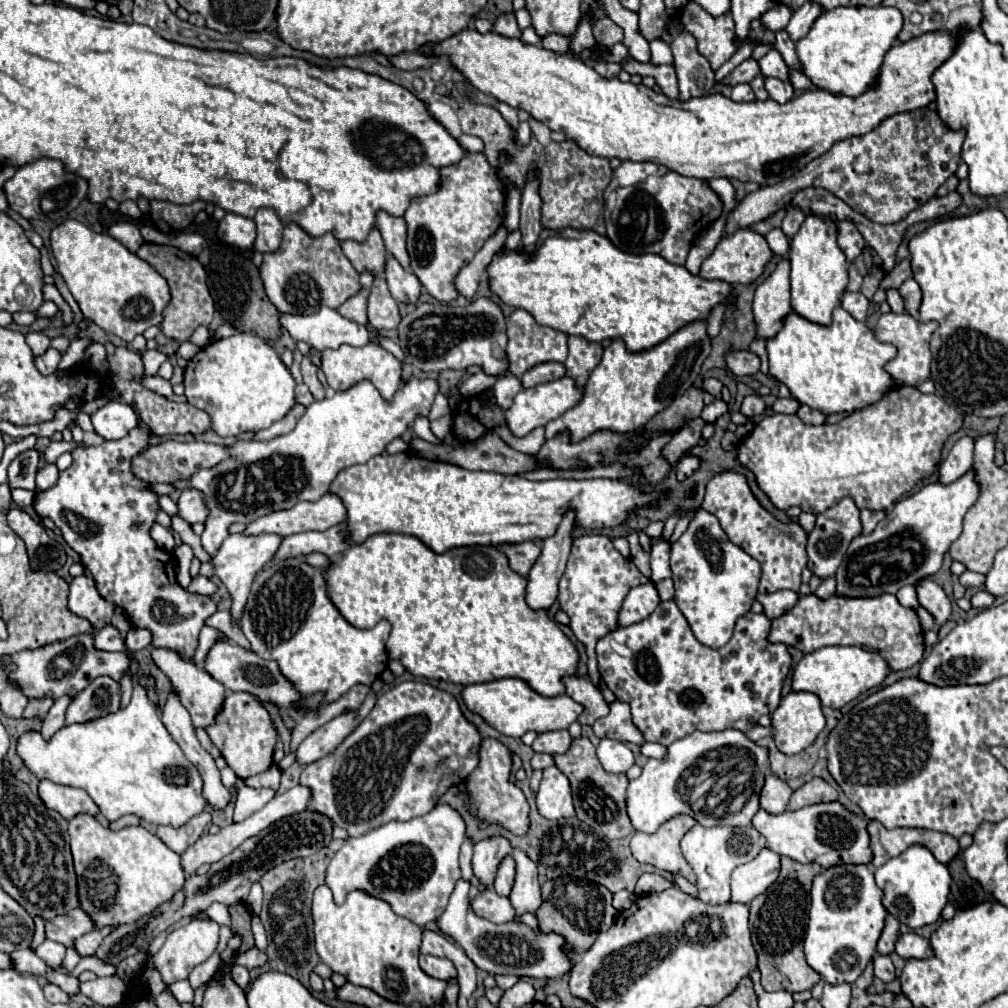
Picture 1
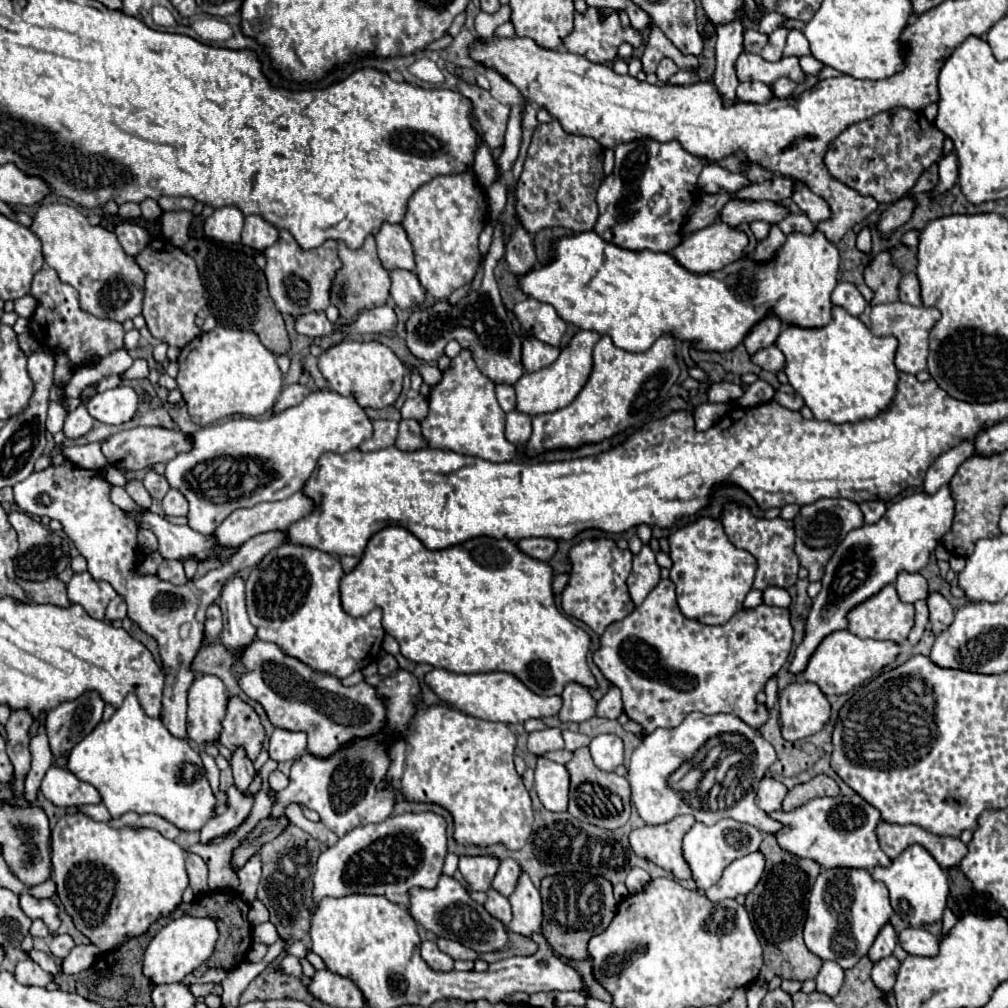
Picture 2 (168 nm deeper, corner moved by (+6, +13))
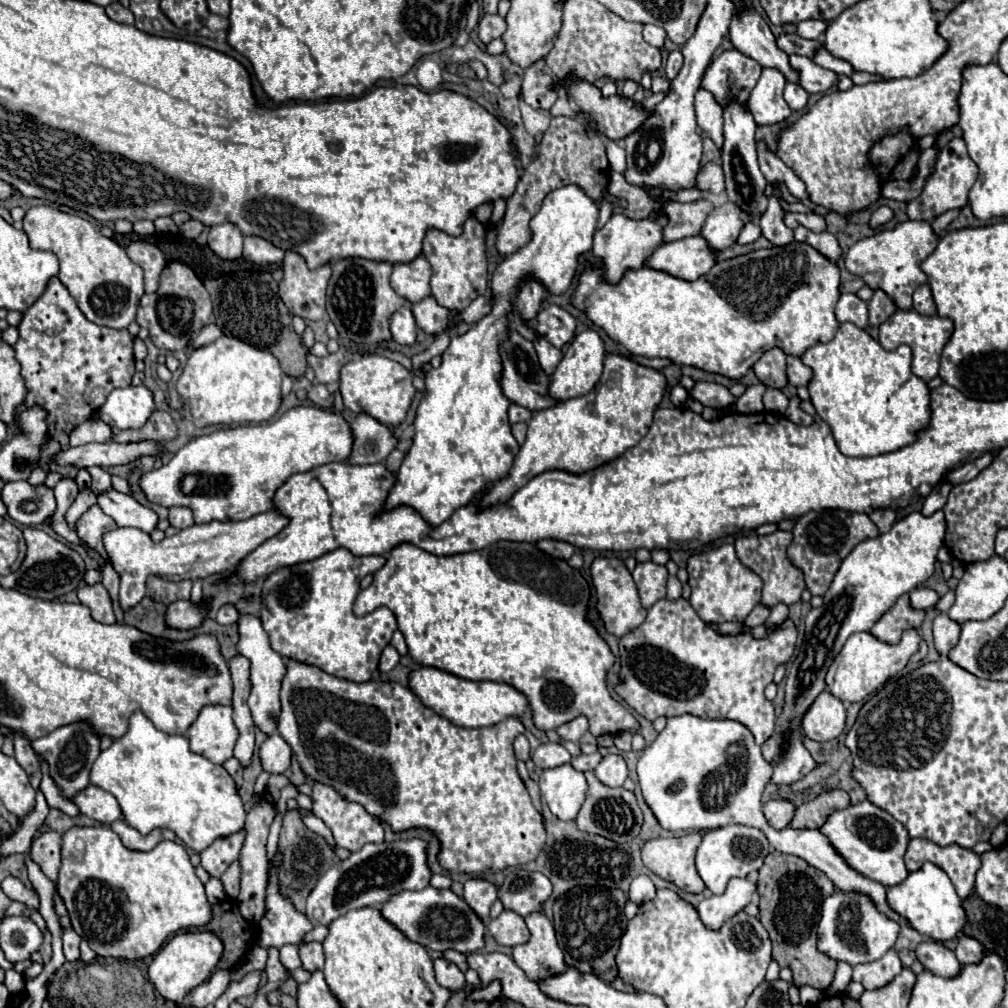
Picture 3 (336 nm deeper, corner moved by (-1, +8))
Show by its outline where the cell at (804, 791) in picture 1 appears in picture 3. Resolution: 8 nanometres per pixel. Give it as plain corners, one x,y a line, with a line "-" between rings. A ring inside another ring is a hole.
830,790
824,792
820,796
816,796
814,800
802,804
796,808
794,820
792,820
792,828
810,828
810,830
818,830
824,820
828,820
828,816
836,810
844,810
850,806
850,798
844,790

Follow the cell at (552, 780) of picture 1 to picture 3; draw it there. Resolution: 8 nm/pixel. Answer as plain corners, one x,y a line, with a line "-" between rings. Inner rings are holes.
564,764
540,774
540,794
554,816
560,820
574,820
586,800
588,784
582,772

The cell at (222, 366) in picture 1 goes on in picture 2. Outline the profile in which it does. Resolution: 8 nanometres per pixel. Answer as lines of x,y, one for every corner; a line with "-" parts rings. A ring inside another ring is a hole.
217,325
213,331
201,333
181,349
177,385
185,397
193,423
205,427
231,415
259,417
267,413
283,389
283,375
275,355
253,331

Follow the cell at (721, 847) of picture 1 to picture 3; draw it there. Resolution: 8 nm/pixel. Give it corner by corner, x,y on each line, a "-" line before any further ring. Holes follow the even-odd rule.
742,824
724,826
724,828
710,830
708,834
704,834
698,854
696,854
696,868
706,888
712,894
722,894
730,878
744,878
752,872
758,872
764,864
764,858
768,856
768,848
770,844
764,832
760,832
758,828
750,828

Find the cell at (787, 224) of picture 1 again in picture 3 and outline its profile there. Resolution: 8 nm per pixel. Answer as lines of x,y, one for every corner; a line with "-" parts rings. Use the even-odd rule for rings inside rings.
798,226
798,228
794,230
794,238
796,238
798,242
810,244
812,248
816,248
822,256
826,256
826,258
832,260
832,262
838,262
838,258
842,256
842,248
840,248
836,236
830,234
830,232
820,232
820,234
816,234
816,232
812,232
812,230
804,228
804,226

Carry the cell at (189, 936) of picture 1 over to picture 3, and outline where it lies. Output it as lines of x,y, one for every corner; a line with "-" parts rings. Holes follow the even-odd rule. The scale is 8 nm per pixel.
180,932
168,940
166,946
162,946
148,968
148,976
152,984
156,986
158,994
174,1004
182,1004
188,992
192,992
196,986
200,986
208,976
212,974
214,966
218,964
222,954
222,942
212,932

